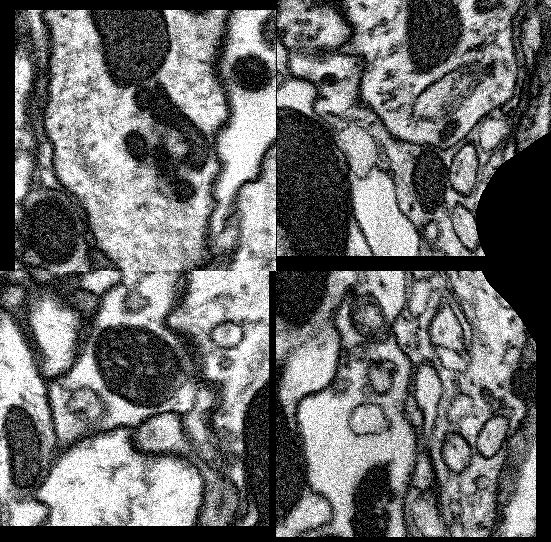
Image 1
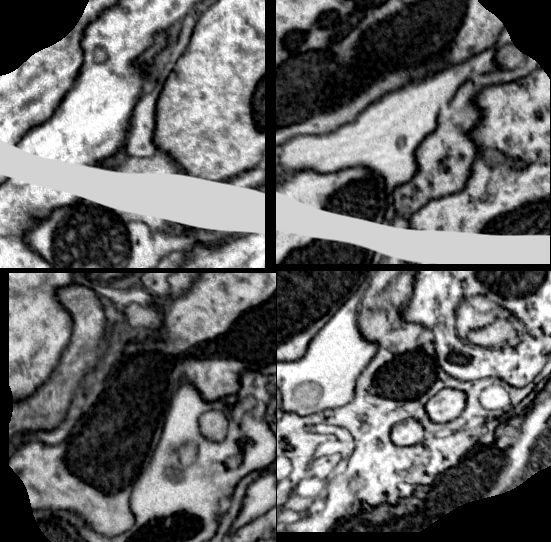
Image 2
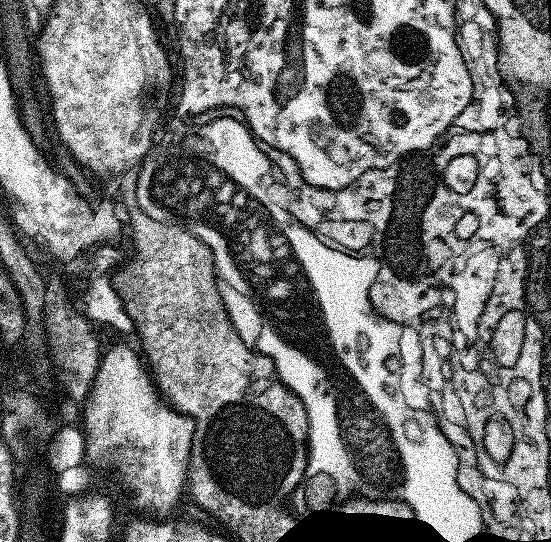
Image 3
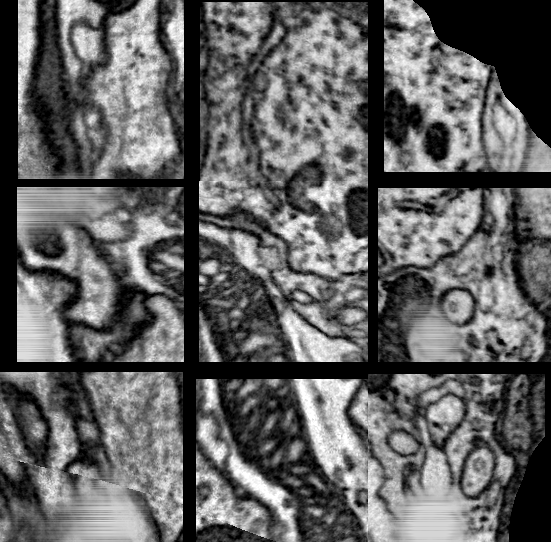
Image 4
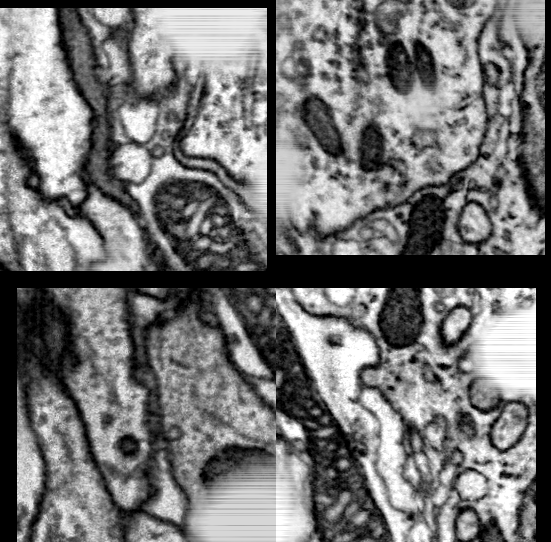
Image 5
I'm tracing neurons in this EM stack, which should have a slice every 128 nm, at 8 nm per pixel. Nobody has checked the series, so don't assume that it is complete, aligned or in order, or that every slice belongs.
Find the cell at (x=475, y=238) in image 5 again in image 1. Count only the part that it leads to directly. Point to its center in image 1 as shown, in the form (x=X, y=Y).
(x=464, y=172)

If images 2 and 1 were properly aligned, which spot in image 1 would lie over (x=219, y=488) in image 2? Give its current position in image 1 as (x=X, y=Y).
(x=382, y=421)

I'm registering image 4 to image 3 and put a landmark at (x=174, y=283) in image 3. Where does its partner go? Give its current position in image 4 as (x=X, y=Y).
(x=157, y=356)

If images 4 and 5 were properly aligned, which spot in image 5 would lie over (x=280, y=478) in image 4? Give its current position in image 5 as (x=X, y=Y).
(x=292, y=413)

